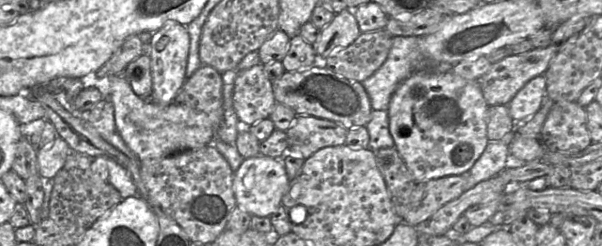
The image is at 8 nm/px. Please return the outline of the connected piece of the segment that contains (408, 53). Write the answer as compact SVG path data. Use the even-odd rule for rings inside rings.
M423 36L392 37L392 45L385 62L373 75L361 82L369 96L373 110L387 111L392 94L398 85L416 71L433 73L447 73L452 71L453 64L430 61L423 56L422 38Z

